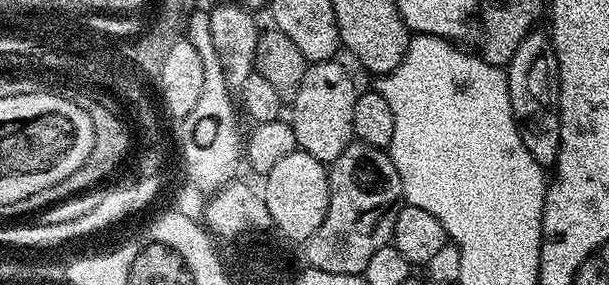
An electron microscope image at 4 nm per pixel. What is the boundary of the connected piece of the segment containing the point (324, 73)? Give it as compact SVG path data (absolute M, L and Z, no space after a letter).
M337 59L312 62L306 68L303 83L299 83L299 91L291 102L291 124L298 150L326 163L339 159L339 155L343 155L343 151L355 141L353 120L359 86L339 62Z

